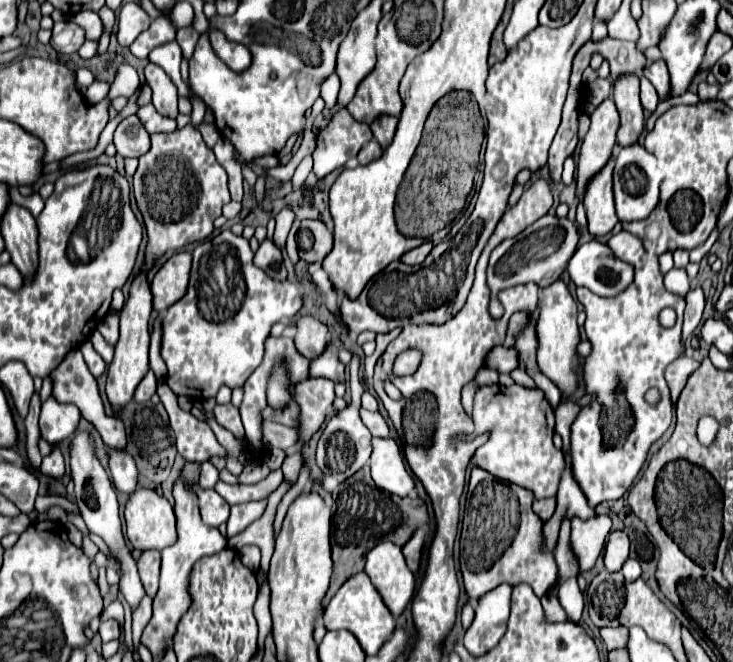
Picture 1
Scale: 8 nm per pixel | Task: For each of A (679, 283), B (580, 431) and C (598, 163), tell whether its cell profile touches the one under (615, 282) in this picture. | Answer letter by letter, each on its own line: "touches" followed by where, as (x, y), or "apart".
A: apart
B: touches (626, 286)
C: apart

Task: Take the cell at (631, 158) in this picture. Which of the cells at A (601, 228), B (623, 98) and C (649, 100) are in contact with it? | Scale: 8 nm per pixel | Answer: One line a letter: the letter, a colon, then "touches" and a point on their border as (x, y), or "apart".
A: touches (613, 191)
B: touches (629, 145)
C: apart

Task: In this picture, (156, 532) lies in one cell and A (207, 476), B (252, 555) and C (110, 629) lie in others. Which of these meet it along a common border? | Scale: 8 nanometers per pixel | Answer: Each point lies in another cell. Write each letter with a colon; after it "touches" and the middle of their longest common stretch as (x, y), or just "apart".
A: apart
B: apart
C: apart

